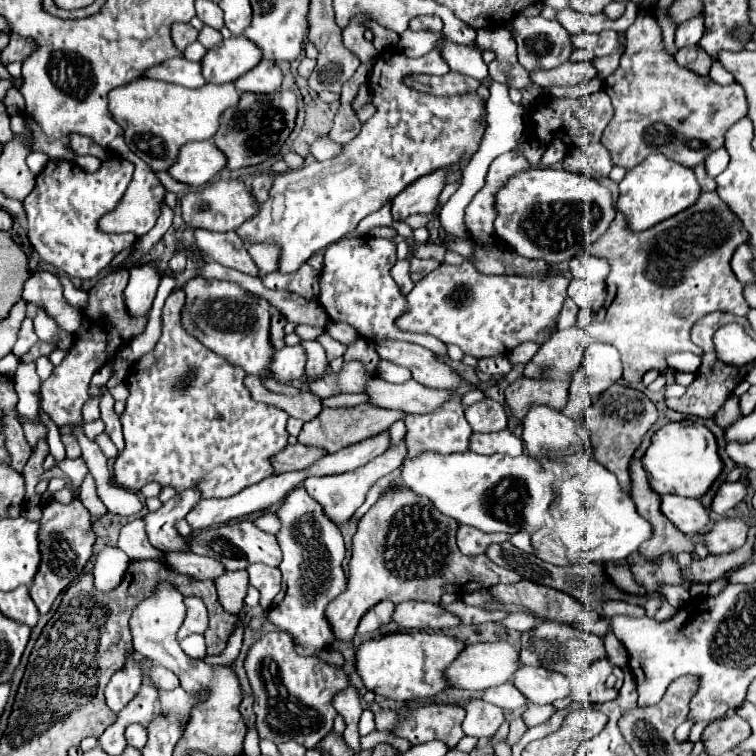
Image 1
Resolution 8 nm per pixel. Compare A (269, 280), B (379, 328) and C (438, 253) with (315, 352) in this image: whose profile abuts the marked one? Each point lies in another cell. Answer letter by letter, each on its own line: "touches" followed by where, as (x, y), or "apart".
A: apart
B: apart
C: apart

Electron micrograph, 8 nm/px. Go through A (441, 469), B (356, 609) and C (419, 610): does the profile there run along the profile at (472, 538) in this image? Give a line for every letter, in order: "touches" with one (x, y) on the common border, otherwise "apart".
A: touches (483, 531)
B: touches (460, 549)
C: apart

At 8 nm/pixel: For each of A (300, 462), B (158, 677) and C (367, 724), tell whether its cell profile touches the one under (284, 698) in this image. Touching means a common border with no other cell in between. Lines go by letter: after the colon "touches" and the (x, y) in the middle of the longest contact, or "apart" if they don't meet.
A: apart
B: apart
C: apart

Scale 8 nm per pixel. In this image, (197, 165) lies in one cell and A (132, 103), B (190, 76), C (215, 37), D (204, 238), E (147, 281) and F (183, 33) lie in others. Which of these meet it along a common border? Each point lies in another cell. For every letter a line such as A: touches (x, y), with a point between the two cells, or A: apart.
A: touches (184, 145)
B: apart
C: apart
D: apart
E: apart
F: apart

